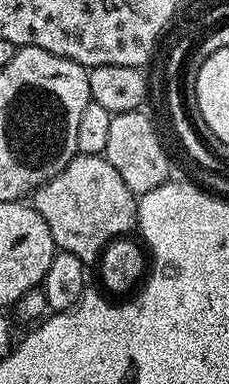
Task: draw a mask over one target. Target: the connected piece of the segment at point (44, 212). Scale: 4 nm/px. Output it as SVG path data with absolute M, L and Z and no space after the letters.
M78 154L59 176L33 191L31 204L47 220L54 247L79 256L86 264L96 263L110 242L128 235L137 224L138 199L100 154Z

